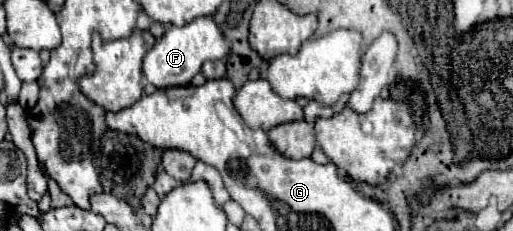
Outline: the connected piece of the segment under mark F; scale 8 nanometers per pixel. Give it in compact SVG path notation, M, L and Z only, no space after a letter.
M200 16L184 26L170 26L168 32L154 44L150 52L144 56L142 74L144 78L154 84L156 88L174 88L174 86L188 86L190 80L200 72L206 60L224 60L230 52L230 46L216 26L212 16Z

